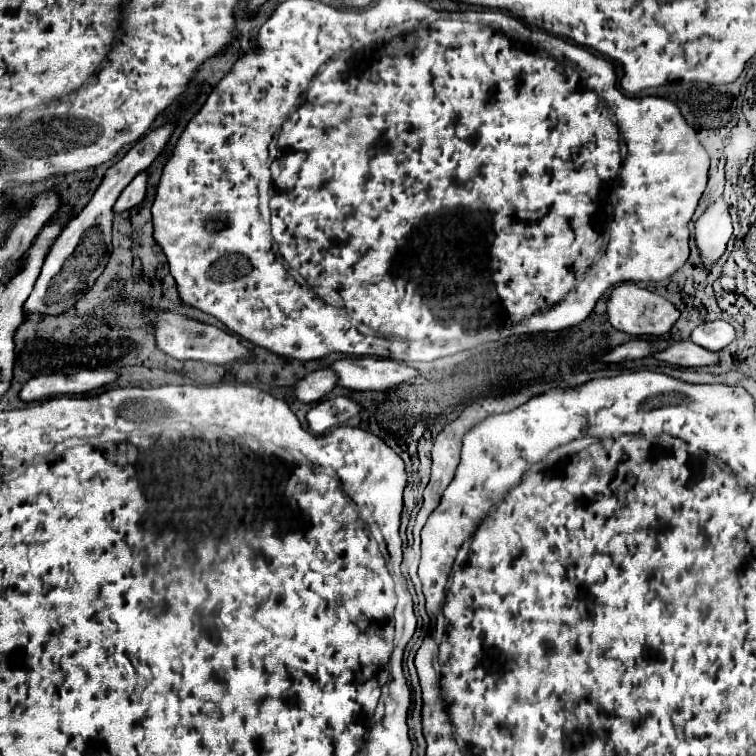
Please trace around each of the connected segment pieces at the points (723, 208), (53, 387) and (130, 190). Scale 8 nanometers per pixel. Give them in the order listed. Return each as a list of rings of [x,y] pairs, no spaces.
[[[723,201],[713,203],[695,223],[695,245],[699,249],[697,267],[709,269],[715,265],[727,247],[727,241],[733,233],[727,205]]]
[[[79,371],[73,375],[39,375],[29,379],[19,397],[21,401],[41,401],[55,395],[81,395],[107,385],[117,375],[113,371]]]
[[[147,171],[139,173],[139,175],[121,191],[121,195],[119,195],[119,199],[117,199],[117,203],[115,203],[113,209],[115,209],[115,211],[127,211],[127,209],[139,205],[139,203],[143,201],[143,197],[145,197],[147,179],[149,179],[149,173],[147,173]]]

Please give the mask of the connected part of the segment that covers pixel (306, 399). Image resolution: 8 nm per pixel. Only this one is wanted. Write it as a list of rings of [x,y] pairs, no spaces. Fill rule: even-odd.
[[[317,369],[313,373],[307,373],[303,379],[295,383],[295,397],[301,403],[315,403],[323,399],[337,383],[337,377],[331,369]]]

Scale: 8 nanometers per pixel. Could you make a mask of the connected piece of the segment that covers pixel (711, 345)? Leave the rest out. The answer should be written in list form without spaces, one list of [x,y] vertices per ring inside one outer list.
[[[711,321],[695,327],[689,339],[709,351],[721,351],[735,339],[735,329],[727,321]]]

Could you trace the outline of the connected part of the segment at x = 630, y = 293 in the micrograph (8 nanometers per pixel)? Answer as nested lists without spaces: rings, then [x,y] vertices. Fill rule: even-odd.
[[[621,283],[609,293],[607,319],[617,331],[623,331],[627,335],[659,337],[673,327],[673,323],[679,319],[679,311],[667,299],[663,299],[661,295],[655,295],[647,289],[633,285],[633,283]]]

